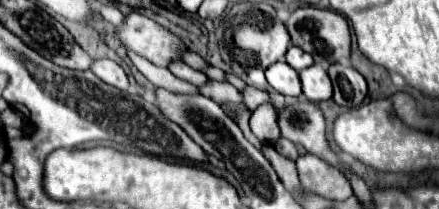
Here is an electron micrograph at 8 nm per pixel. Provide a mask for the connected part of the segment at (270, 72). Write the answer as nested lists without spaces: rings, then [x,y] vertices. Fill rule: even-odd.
[[[280,61],[280,63],[274,63],[266,69],[266,79],[268,83],[282,95],[290,95],[290,97],[298,97],[302,93],[300,89],[300,79],[298,79],[298,73],[286,63],[286,61]]]

